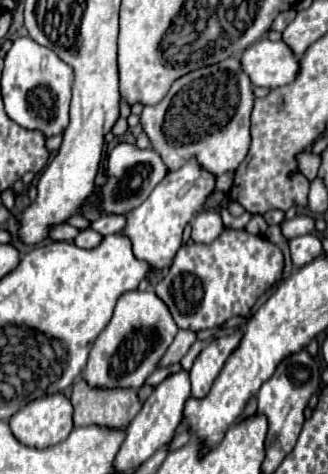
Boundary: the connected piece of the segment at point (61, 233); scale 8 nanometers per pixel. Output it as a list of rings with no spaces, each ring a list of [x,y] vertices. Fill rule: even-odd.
[[[62,223],[62,225],[52,225],[48,237],[50,237],[52,241],[70,241],[70,239],[74,239],[76,235],[78,235],[78,229],[70,227],[68,223]]]

